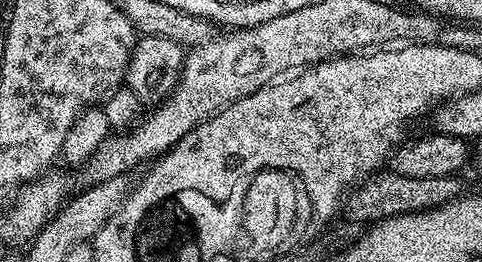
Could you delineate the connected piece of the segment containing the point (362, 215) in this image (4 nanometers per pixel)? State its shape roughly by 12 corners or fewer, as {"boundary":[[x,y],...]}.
{"boundary":[[378,172],[348,195],[349,222],[372,224],[462,197],[457,176]]}

